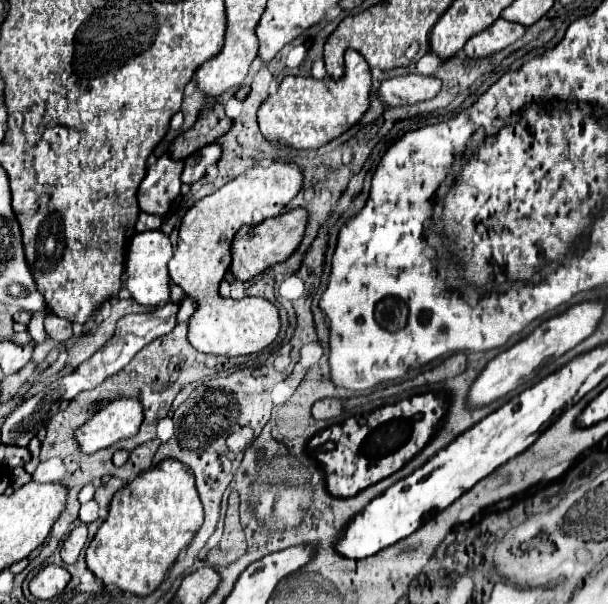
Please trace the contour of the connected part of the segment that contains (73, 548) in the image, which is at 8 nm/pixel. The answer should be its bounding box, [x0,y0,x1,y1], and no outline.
[61,524,87,564]

